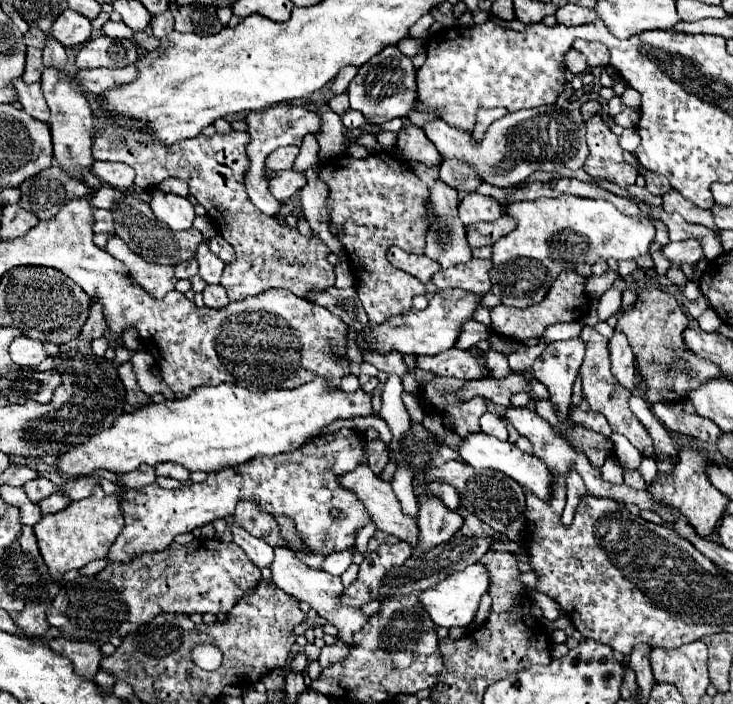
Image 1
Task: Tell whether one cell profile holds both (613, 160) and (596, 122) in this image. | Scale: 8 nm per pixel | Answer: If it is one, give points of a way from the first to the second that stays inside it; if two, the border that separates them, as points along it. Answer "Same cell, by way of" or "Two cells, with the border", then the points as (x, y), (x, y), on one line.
Same cell, by way of (607, 134)

